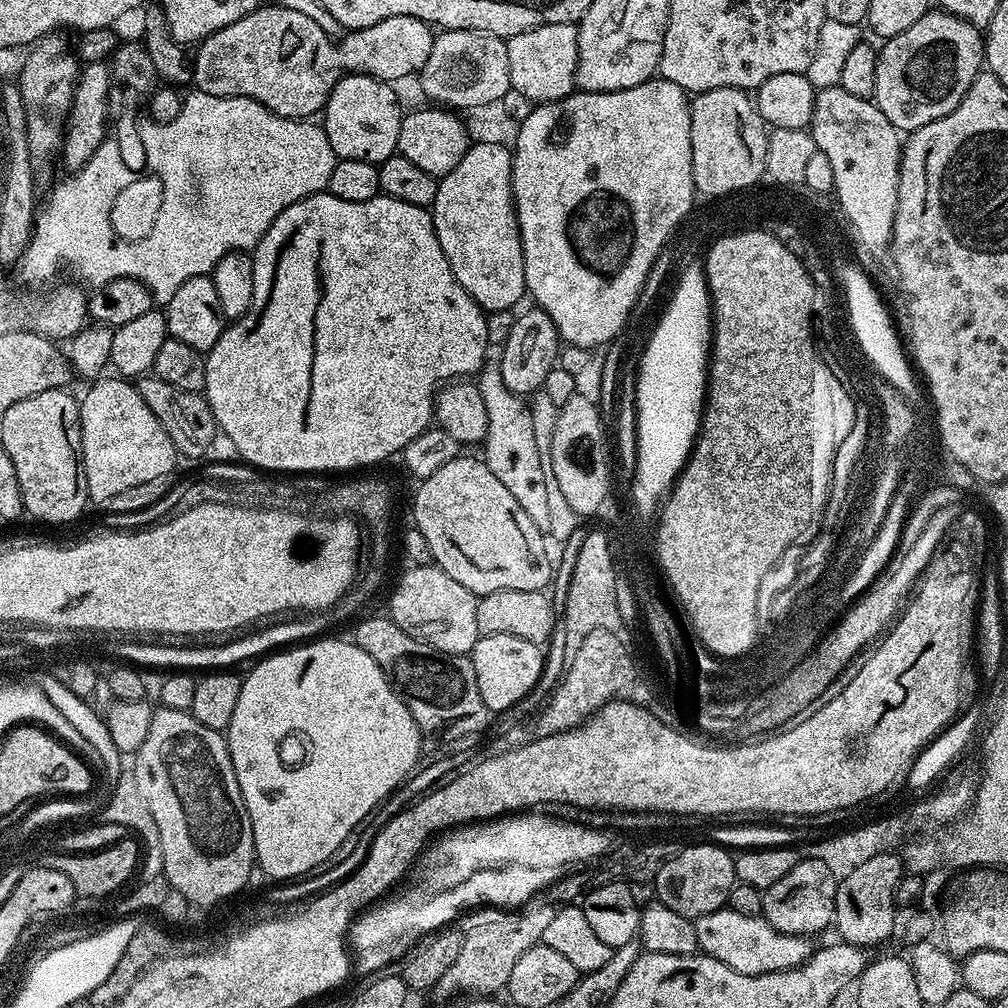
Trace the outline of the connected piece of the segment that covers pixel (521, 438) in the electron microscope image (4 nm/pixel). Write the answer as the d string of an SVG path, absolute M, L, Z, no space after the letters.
M485 366L478 373L482 402L486 402L486 438L482 445L485 466L514 494L518 506L526 510L530 522L542 530L550 526L550 514L546 499L546 482L542 475L542 458L538 454L538 442L534 442L534 422L530 422L530 410L525 397L506 390L499 367Z

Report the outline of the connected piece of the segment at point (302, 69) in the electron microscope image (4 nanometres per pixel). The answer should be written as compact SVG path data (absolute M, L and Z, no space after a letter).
M261 6L246 14L238 22L222 26L222 30L199 41L195 49L196 56L194 52L192 74L195 87L206 94L245 96L266 106L274 114L291 120L303 120L315 117L312 115L315 112L317 115L323 109L334 86L345 74L373 76L379 80L397 82L396 80L410 75L411 72L412 75L419 73L426 58L430 58L433 35L433 29L424 21L413 16L395 16L386 18L382 22L374 22L374 26L349 31L343 38L335 40L324 33L322 27L313 19L300 14L297 10Z

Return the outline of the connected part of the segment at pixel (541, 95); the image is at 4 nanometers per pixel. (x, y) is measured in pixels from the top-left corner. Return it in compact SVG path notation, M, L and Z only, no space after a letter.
M551 23L509 37L506 42L510 61L511 89L526 96L533 104L561 100L575 89L578 58L578 26Z

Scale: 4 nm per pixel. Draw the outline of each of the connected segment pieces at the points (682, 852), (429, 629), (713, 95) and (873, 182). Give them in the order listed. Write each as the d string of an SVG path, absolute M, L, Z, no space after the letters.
M711 842L692 844L689 848L680 848L657 870L654 879L655 899L695 922L702 914L725 907L730 890L737 883L736 862L729 849Z
M412 566L396 584L388 600L387 615L410 638L425 648L445 656L471 653L481 634L476 613L477 597L462 582L454 582L450 574L435 566Z
M742 88L697 92L690 100L692 181L706 192L725 192L733 184L759 185L765 175L769 129L756 110L753 97Z
M839 86L819 89L814 98L814 114L810 133L816 144L816 151L830 158L834 169L834 197L849 222L855 239L860 239L872 252L889 251L894 230L894 214L898 210L898 178L900 177L900 154L902 133L882 114L880 107L872 100L854 98Z

